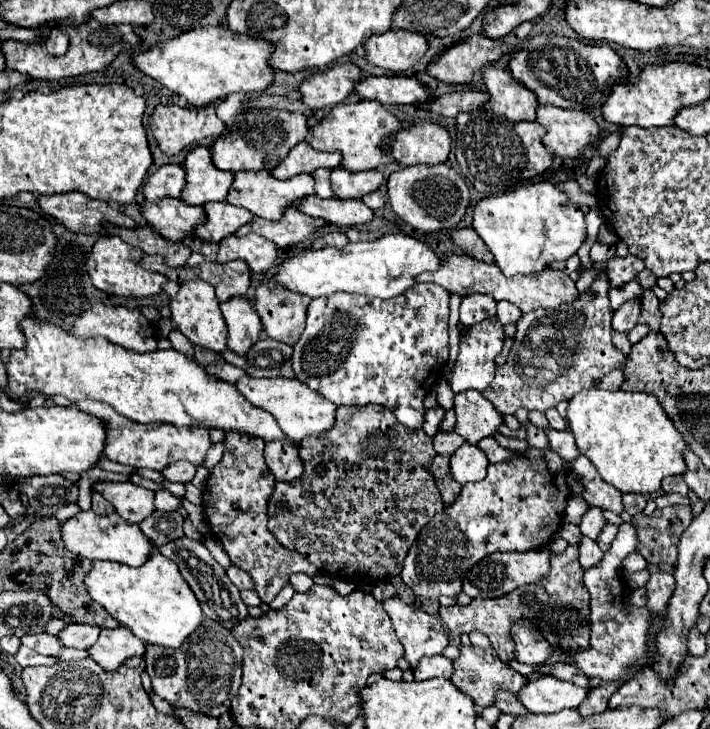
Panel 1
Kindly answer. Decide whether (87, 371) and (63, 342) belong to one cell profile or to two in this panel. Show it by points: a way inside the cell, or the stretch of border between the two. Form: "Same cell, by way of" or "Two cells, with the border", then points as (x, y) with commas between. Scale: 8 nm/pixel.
Same cell, by way of (73, 358)

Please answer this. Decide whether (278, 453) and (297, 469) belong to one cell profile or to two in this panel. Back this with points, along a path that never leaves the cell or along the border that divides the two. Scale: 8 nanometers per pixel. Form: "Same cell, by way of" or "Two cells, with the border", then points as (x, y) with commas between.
Same cell, by way of (275, 455), (280, 475), (287, 477)

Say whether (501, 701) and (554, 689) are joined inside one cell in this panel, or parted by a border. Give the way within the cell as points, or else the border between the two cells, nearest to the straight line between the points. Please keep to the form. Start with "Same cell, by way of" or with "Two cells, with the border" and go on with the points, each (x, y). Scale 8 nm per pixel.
Two cells, with the border (517, 695), (518, 700), (520, 700), (520, 702), (524, 704), (525, 709), (527, 709), (528, 712)

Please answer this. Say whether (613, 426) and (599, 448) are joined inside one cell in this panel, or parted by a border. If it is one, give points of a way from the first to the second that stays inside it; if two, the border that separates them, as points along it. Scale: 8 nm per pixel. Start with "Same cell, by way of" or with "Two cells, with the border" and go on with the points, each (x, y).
Same cell, by way of (599, 436)

